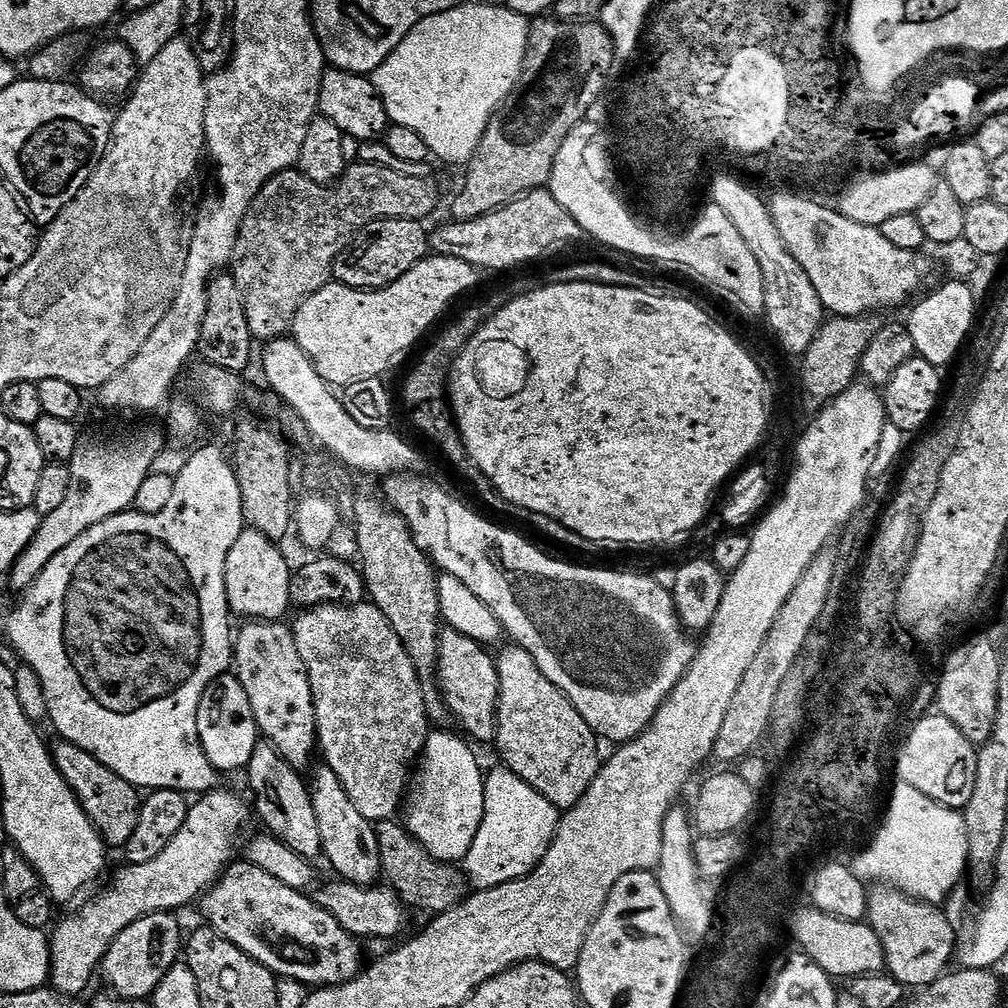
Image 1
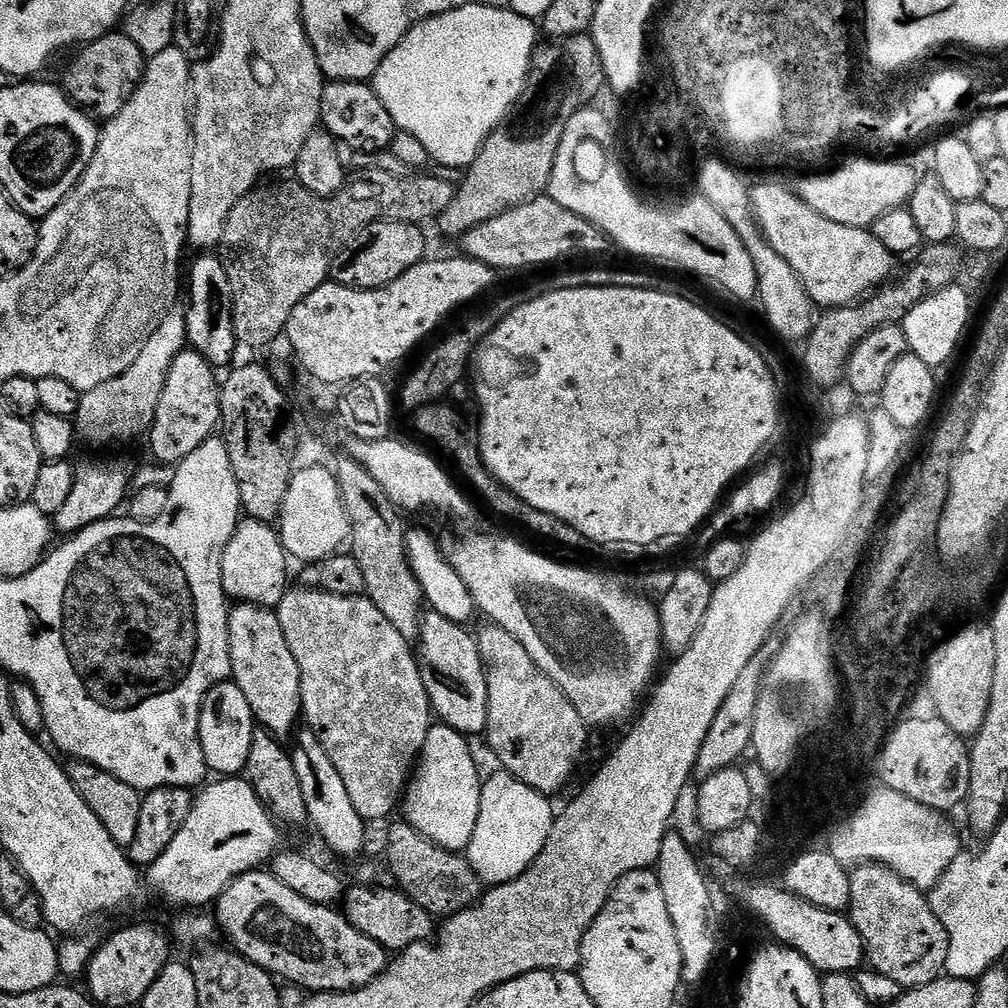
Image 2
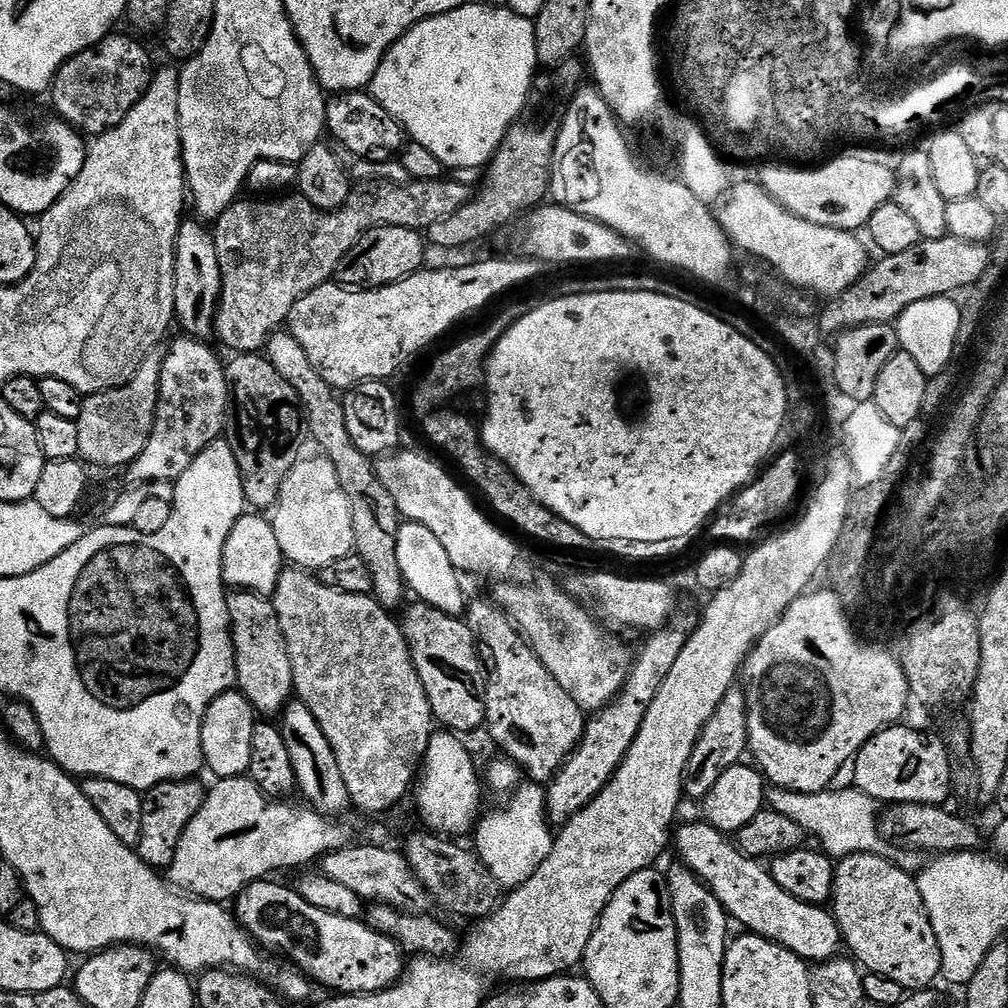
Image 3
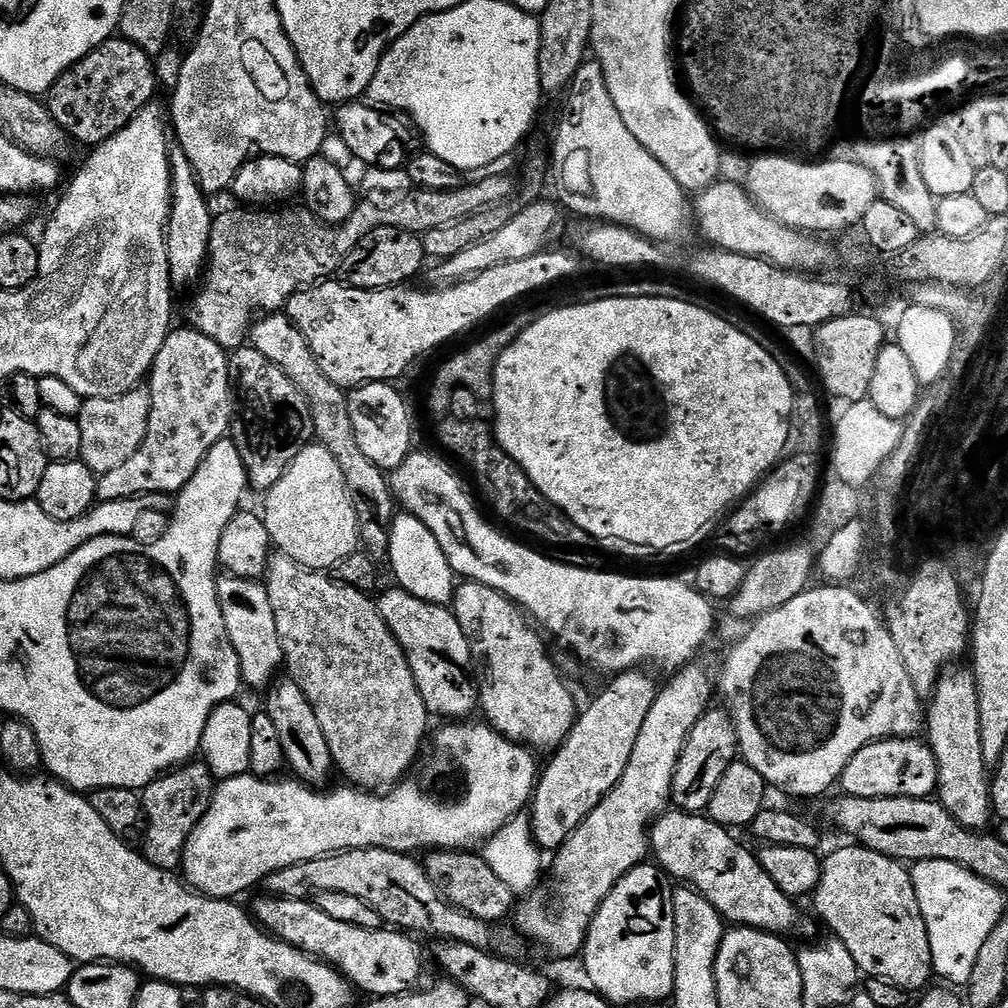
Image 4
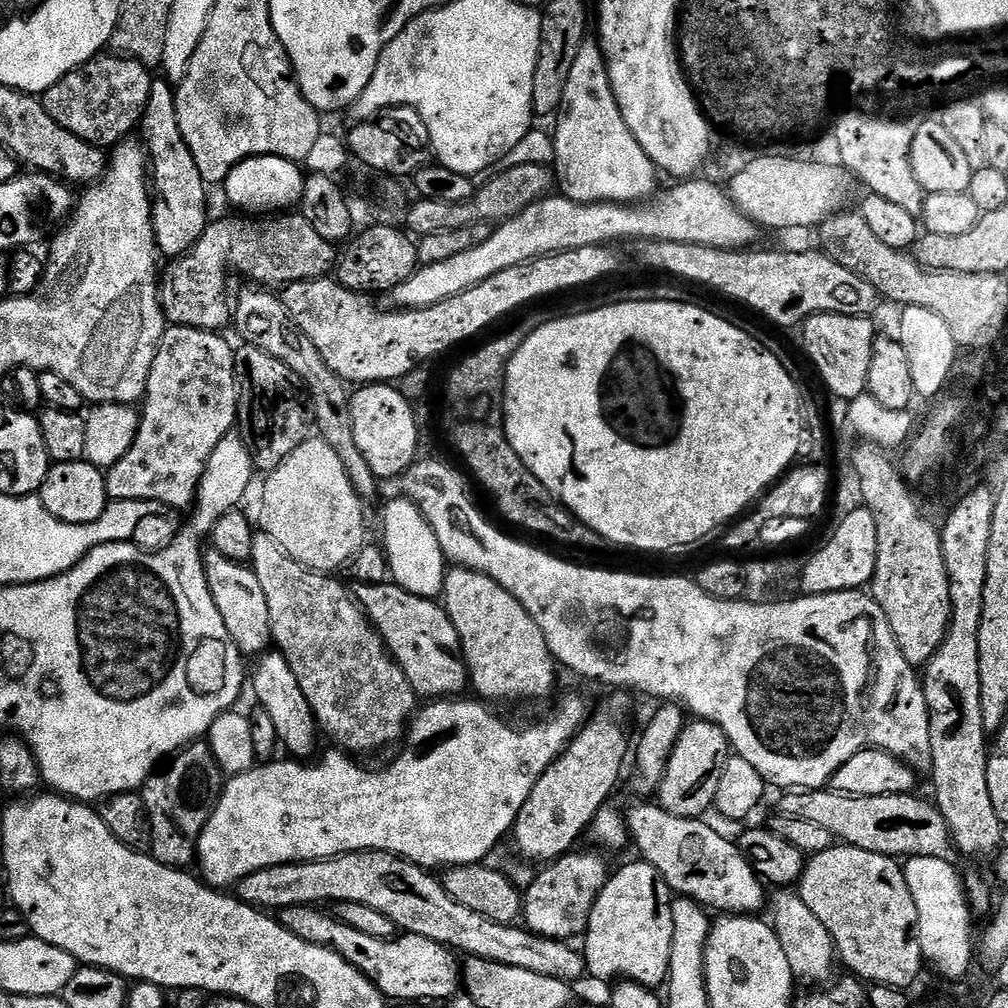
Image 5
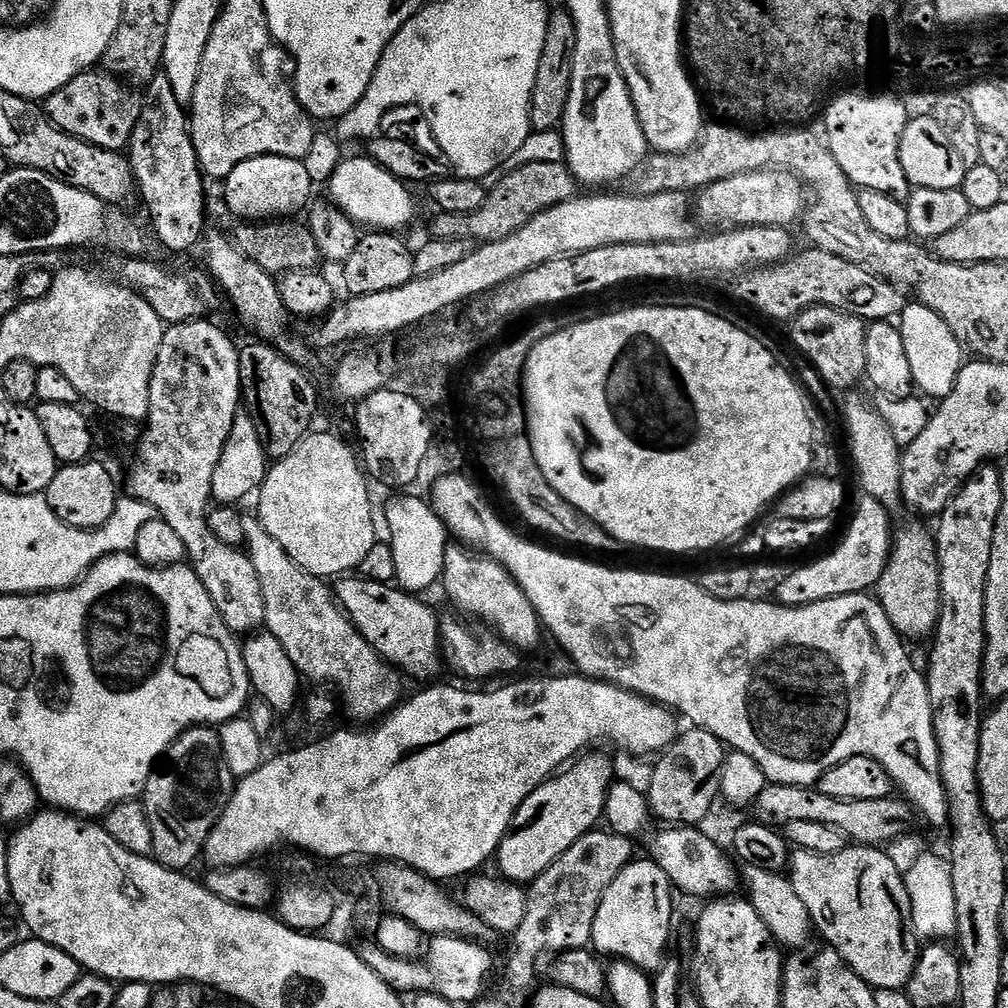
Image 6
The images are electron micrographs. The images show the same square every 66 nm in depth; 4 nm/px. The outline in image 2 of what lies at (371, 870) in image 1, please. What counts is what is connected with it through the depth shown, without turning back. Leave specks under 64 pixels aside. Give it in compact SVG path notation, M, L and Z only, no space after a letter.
M306 726L295 733L296 748L291 749L294 762L294 774L298 774L298 782L302 785L302 798L306 798L308 824L316 827L324 844L336 856L356 856L364 848L368 840L365 820L354 810L354 802L350 802L350 794L338 774L334 762L330 762L330 754L322 750L318 738Z

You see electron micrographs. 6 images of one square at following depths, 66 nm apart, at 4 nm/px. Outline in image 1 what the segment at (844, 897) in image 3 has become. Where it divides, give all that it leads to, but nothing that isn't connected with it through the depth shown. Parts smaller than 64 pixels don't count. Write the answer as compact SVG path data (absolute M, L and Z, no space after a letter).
M887 886L873 891L868 898L867 924L878 936L884 951L887 975L894 977L908 990L919 990L933 984L949 971L958 952L957 925L949 920L943 907L911 900L903 892Z

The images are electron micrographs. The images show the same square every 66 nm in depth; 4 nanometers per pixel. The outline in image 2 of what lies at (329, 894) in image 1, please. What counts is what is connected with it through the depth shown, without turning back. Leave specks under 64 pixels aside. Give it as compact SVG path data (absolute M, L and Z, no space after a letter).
M356 882L344 893L342 911L344 917L354 926L354 930L362 930L366 938L374 938L374 942L382 945L389 954L405 952L415 944L427 944L437 935L437 921L418 902L411 900L399 887L368 888L367 883Z

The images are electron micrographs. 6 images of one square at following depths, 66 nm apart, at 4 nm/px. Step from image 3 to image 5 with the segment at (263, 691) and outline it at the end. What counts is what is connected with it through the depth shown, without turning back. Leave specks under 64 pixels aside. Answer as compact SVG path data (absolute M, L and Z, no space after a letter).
M214 550L204 552L204 569L214 606L218 606L218 614L222 614L222 622L226 622L226 630L230 630L232 641L245 657L263 656L273 647L273 643L270 610L266 606L266 594L262 594L258 574L247 563L231 560L226 558L226 554L218 554Z

